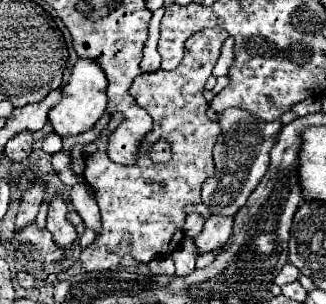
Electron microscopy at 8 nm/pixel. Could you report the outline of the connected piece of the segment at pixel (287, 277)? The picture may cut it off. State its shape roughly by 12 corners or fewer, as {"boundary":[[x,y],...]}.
{"boundary":[[293,263],[285,267],[275,277],[275,285],[293,283],[299,279],[301,271]]}

